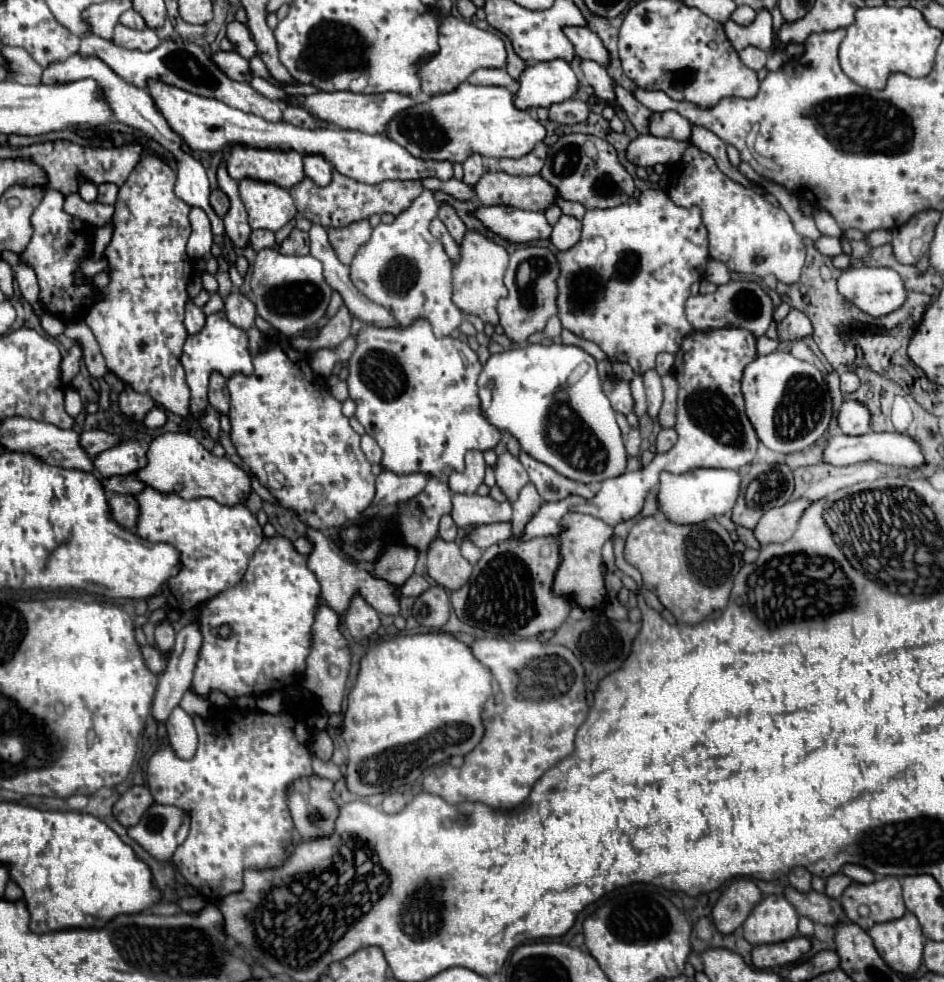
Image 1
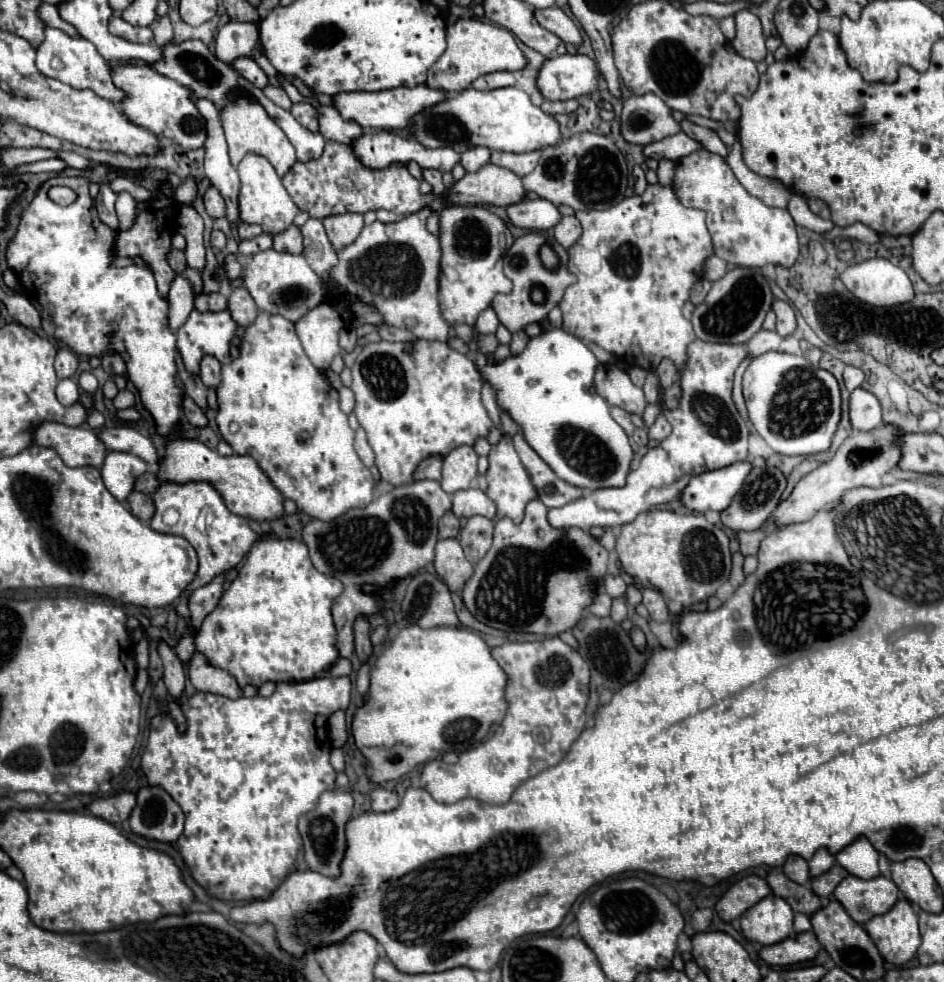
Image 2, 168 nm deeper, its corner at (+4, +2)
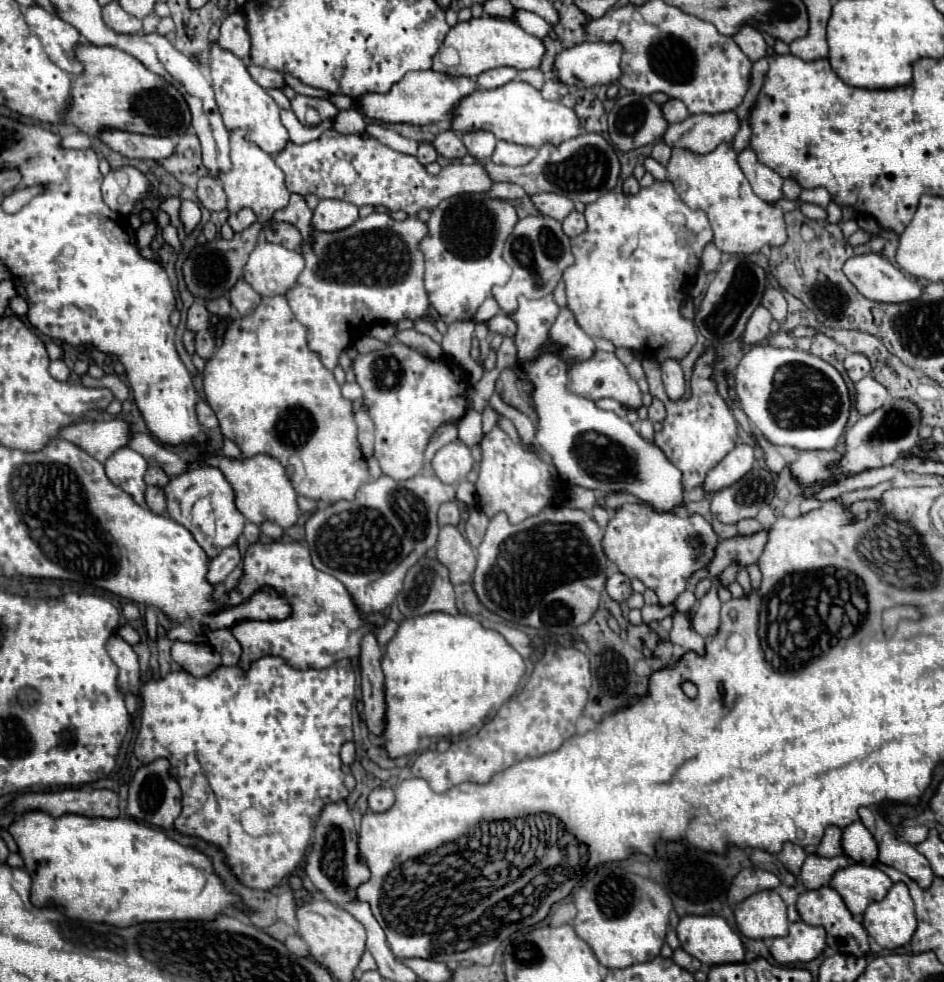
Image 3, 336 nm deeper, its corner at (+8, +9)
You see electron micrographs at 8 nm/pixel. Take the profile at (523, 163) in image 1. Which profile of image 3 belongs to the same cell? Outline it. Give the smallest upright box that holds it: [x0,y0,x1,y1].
[490,141,536,167]

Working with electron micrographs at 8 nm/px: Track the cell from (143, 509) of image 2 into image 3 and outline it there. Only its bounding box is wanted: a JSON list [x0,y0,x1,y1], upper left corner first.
[146,487,166,513]

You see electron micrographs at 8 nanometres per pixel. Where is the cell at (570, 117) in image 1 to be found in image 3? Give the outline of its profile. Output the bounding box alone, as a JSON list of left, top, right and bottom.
[540,79,568,101]

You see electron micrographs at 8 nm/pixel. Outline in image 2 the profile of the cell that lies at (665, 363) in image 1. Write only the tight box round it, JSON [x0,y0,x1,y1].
[656,360,678,388]

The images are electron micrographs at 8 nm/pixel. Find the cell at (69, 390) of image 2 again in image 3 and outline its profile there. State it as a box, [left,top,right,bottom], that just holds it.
[50,361,70,383]

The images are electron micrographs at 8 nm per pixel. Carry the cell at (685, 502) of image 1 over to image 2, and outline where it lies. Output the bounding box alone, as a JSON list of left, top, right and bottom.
[680,460,752,512]

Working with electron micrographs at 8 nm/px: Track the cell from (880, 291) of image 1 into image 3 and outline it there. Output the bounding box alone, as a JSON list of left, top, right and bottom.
[844,253,920,303]

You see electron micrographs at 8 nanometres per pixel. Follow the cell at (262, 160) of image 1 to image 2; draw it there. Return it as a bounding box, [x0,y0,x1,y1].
[220,90,296,176]

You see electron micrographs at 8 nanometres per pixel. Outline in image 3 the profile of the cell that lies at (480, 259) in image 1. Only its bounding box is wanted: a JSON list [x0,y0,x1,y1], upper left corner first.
[420,193,518,325]

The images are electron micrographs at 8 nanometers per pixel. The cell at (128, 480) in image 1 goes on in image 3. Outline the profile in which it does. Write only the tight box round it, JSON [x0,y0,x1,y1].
[146,467,168,487]

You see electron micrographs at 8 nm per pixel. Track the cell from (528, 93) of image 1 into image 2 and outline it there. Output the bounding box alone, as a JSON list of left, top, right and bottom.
[538,54,602,100]

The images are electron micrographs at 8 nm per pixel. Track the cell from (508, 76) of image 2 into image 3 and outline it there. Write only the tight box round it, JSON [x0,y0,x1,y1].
[476,67,518,89]

